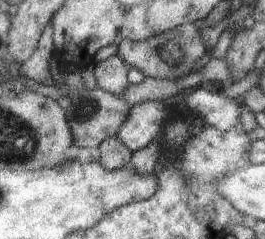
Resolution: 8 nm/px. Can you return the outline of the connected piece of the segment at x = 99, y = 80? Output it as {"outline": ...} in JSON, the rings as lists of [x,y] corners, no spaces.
{"outline":[[[119,56],[110,57],[104,62],[97,62],[94,68],[96,87],[112,95],[122,97],[128,88],[128,66],[120,60]]]}

